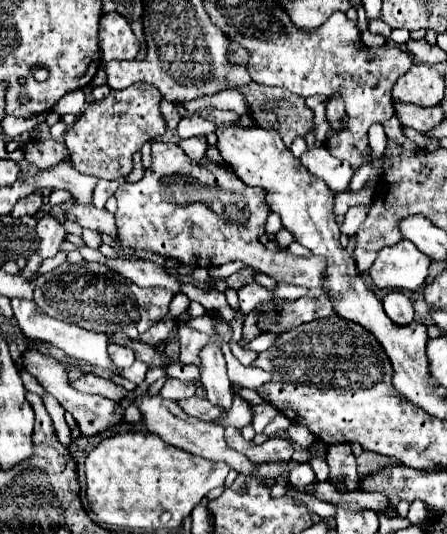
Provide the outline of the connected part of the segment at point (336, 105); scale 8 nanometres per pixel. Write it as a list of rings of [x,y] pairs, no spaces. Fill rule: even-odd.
[[[336,93],[334,97],[328,99],[328,105],[326,105],[326,119],[330,123],[330,129],[338,129],[342,125],[342,115],[344,115],[344,105]]]

